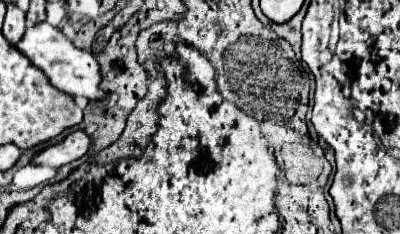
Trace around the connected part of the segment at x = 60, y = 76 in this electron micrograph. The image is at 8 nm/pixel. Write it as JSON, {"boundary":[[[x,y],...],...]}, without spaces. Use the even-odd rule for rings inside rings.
{"boundary":[[[43,23],[43,25],[33,25],[25,31],[21,43],[17,45],[17,49],[37,67],[45,73],[45,77],[49,79],[49,83],[71,95],[71,97],[85,97],[87,101],[101,101],[105,97],[105,91],[99,87],[101,83],[101,71],[99,71],[99,63],[95,61],[95,57],[87,51],[77,49],[57,27]]]}

